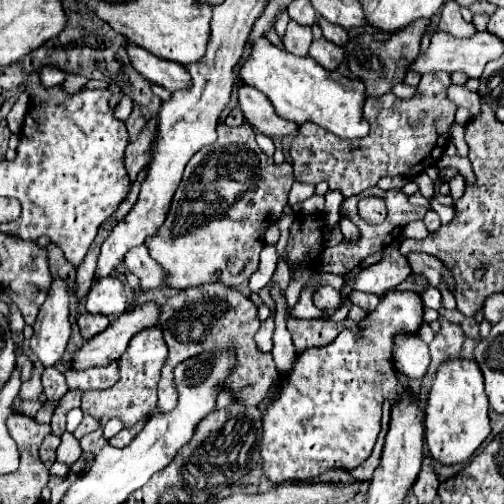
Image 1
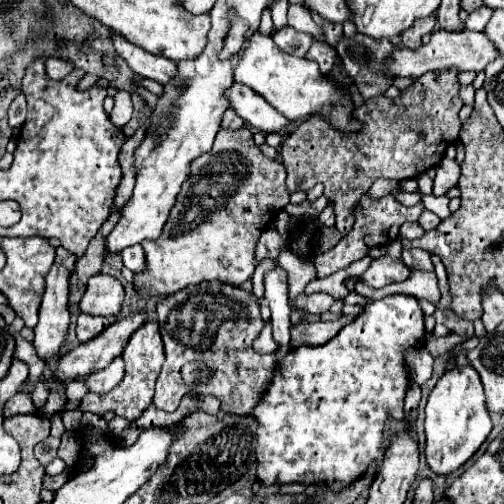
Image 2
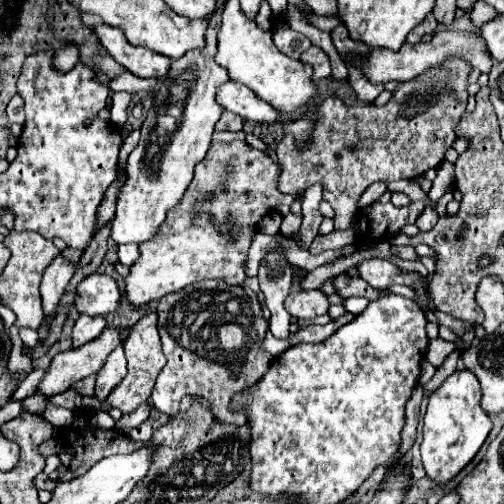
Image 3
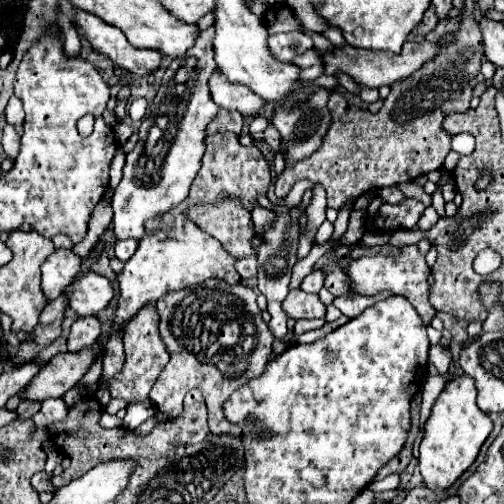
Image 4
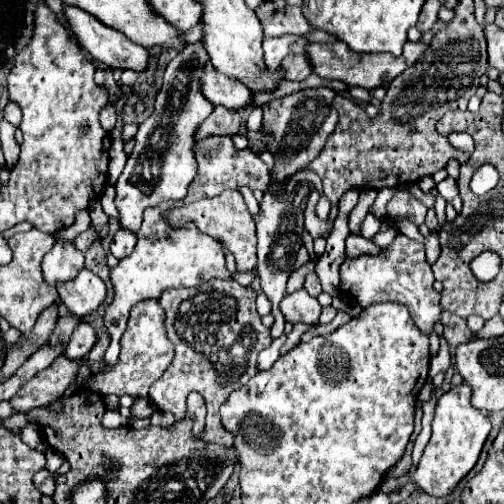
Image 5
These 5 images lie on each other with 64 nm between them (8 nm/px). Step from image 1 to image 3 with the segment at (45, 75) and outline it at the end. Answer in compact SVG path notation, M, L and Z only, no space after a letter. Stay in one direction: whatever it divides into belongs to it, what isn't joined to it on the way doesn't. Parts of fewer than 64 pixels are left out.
M64 46L60 52L56 52L54 56L54 66L60 70L60 72L68 72L76 66L78 62L78 48L76 46Z

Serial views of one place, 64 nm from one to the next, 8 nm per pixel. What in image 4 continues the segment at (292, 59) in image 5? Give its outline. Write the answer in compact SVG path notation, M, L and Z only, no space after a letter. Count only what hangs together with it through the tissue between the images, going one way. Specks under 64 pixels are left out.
M308 50L300 56L296 56L296 60L290 62L290 64L296 64L300 68L300 80L314 80L324 70L320 54L316 50Z

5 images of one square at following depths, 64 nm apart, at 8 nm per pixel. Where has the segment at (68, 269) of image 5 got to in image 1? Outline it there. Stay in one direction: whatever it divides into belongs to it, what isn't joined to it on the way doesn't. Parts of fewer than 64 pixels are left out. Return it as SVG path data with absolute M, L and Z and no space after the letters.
M54 278L46 302L42 304L34 322L34 336L30 338L32 352L40 358L44 368L54 366L70 338L70 308L68 308L68 284L62 278Z

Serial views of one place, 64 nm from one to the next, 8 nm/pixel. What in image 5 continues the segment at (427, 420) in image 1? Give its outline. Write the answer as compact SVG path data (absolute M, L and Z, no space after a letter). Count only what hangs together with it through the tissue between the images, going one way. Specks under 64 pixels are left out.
M468 384L454 386L438 400L432 420L432 438L424 448L424 454L420 458L416 472L412 474L412 480L430 496L444 498L452 494L458 482L476 466L488 434L490 434L488 418L470 404L470 386Z

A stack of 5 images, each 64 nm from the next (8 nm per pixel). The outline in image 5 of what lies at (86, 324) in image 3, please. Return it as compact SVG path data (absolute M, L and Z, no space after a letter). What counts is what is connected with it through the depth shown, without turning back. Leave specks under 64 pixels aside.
M78 324L78 328L72 332L72 336L68 340L68 346L66 346L64 354L70 360L80 360L90 352L94 342L96 342L94 328L90 324Z

